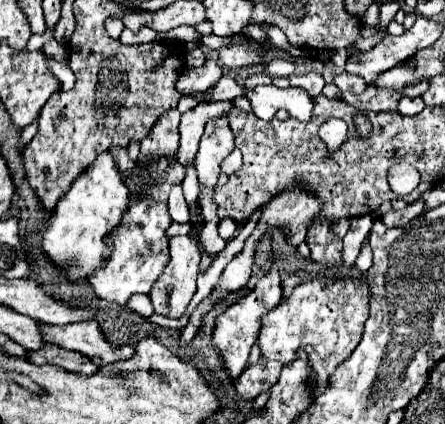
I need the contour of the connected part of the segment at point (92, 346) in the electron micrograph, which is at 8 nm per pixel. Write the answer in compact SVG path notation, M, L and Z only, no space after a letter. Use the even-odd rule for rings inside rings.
M96 320L66 324L66 326L42 326L44 342L58 344L66 350L78 350L94 360L96 366L108 366L122 360L134 358L134 344L114 346L104 336L100 324Z

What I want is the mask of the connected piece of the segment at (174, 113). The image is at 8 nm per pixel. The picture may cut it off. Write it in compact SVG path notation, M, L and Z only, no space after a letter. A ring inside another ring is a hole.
M178 108L166 110L156 126L152 126L152 130L148 132L148 138L144 138L144 142L140 142L140 160L144 160L146 154L154 154L154 156L170 156L174 158L176 150L178 150L178 122L180 122L180 112Z

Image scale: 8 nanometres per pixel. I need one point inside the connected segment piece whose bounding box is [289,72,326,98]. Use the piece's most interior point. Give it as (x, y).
(313, 83)

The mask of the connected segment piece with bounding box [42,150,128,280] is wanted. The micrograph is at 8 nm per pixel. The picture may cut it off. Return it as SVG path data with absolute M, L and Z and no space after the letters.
M104 150L96 156L96 162L82 170L82 174L72 182L68 194L60 198L54 216L44 232L42 250L50 256L50 260L66 270L70 280L88 278L102 260L112 252L112 248L104 246L104 236L122 222L122 214L128 208L128 188L124 184L124 176L114 162L110 150Z

